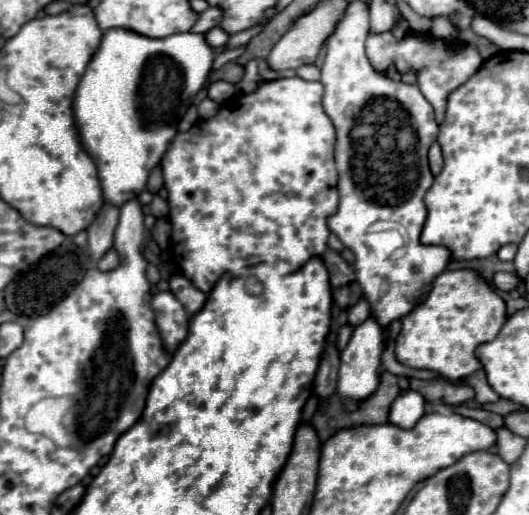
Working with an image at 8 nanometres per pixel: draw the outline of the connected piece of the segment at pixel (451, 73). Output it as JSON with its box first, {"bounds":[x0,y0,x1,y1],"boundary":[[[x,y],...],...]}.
{"bounds":[368,33,484,123],"boundary":[[[380,33],[380,35],[368,37],[368,59],[376,71],[388,69],[390,63],[394,63],[400,73],[416,69],[418,71],[418,87],[424,93],[424,97],[432,103],[438,123],[444,121],[448,95],[454,89],[458,89],[462,83],[466,83],[484,63],[478,49],[472,45],[466,45],[458,53],[450,53],[450,49],[446,49],[444,41],[436,41],[436,39],[418,41],[416,37],[410,37],[410,35],[404,39],[396,39],[392,33]]]}

